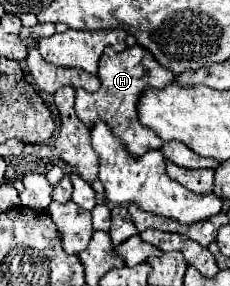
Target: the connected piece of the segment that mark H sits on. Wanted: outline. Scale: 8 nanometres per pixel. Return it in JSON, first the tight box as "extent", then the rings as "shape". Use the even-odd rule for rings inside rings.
{"extent":[76,44,174,156],"shape":[[[136,44],[126,48],[124,52],[114,52],[112,46],[108,46],[100,58],[98,78],[102,80],[102,86],[98,92],[84,92],[82,88],[76,90],[76,114],[80,120],[90,128],[96,118],[104,120],[116,136],[124,142],[128,152],[132,156],[142,156],[150,148],[162,148],[160,136],[156,136],[150,128],[144,128],[138,122],[138,100],[146,88],[164,88],[174,80],[174,74],[164,68],[144,46]]]}

